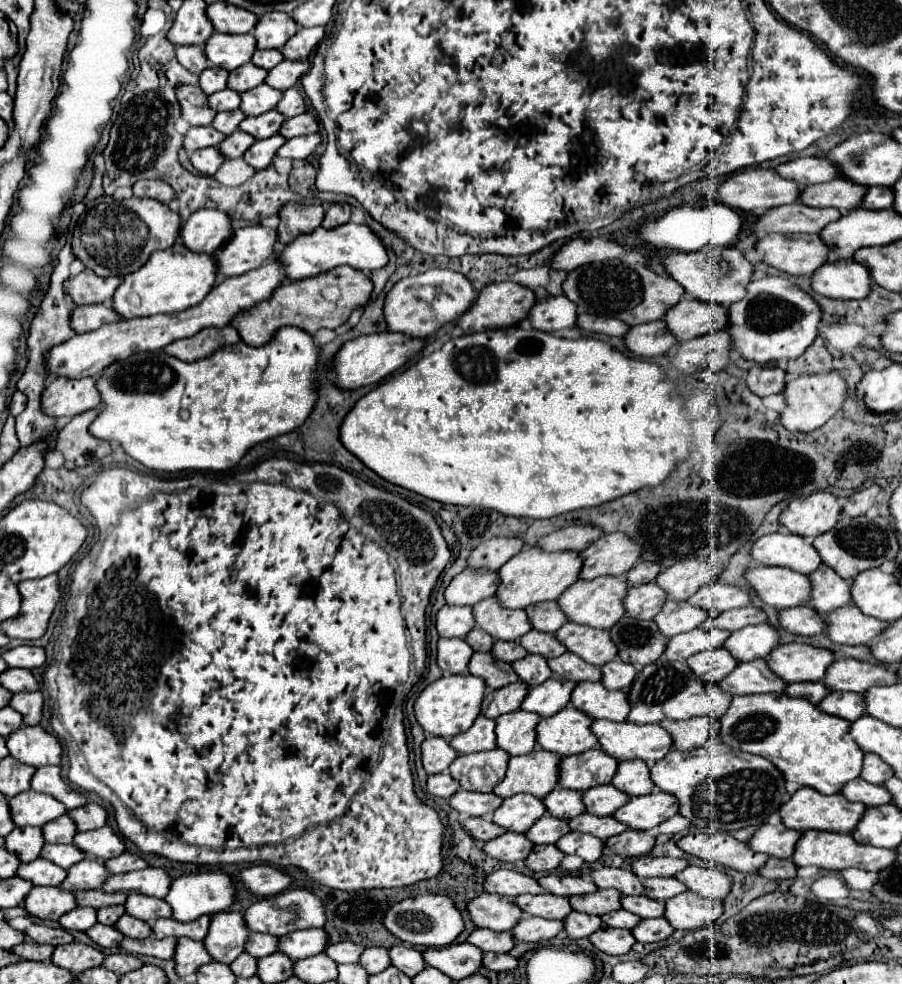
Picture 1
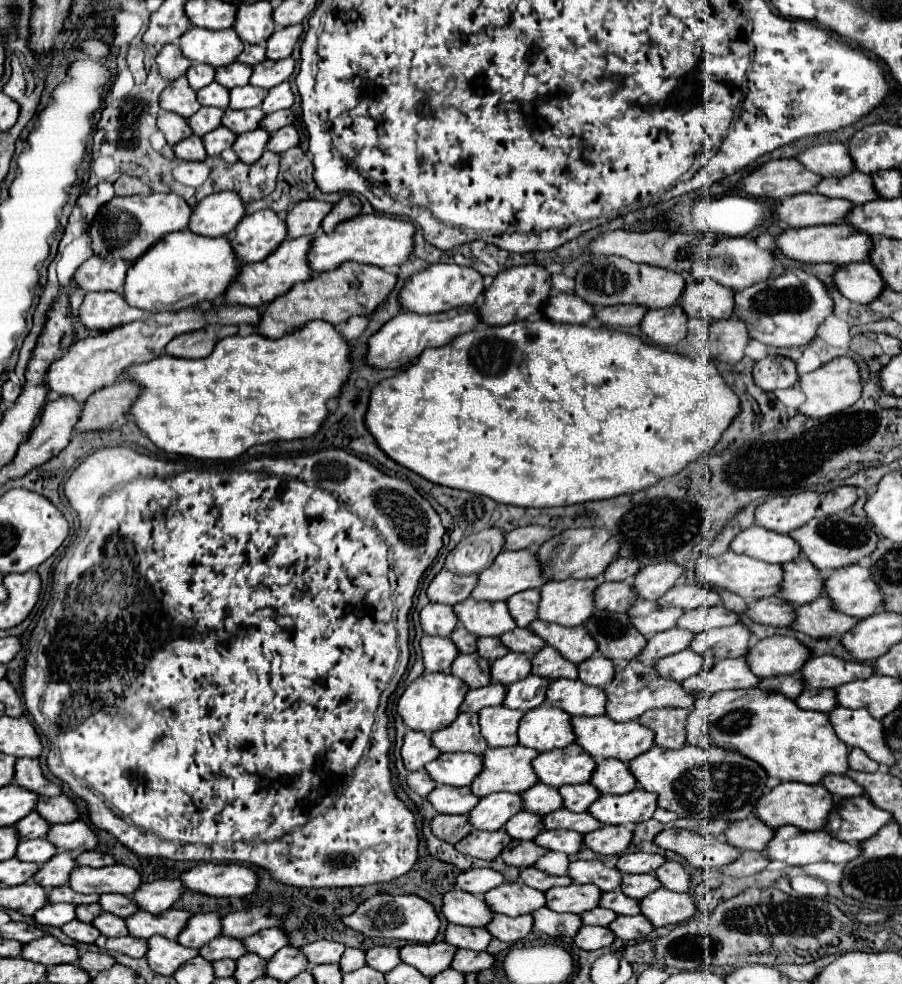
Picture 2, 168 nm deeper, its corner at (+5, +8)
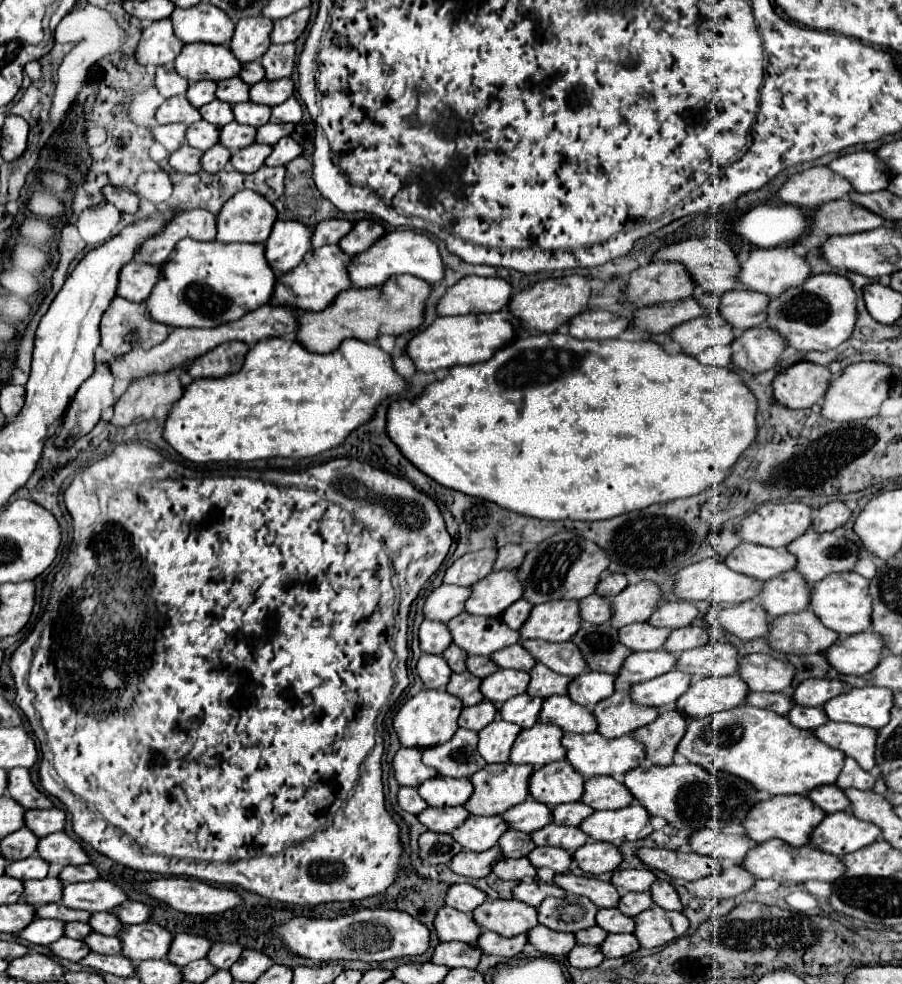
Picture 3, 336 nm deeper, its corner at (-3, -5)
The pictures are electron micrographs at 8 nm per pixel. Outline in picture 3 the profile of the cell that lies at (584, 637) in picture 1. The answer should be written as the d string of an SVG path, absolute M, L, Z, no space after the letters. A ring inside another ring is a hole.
M525 639L521 645L543 665L553 669L555 673L577 677L581 671L587 671L585 659L579 651L579 647L573 641L565 643L545 643L539 639Z

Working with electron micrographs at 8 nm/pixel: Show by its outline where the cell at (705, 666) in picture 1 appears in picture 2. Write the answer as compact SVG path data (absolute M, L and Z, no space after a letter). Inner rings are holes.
M681 650L677 654L665 656L655 664L655 670L659 672L661 678L665 680L675 680L675 682L683 682L685 678L697 674L699 670L703 670L705 666L709 666L711 660L709 658L701 658L701 654L693 654L693 650Z

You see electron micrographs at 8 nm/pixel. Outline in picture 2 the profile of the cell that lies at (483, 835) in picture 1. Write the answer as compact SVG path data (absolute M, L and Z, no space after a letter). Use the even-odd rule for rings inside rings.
M437 814L433 820L431 820L431 830L433 834L443 840L443 842L449 842L449 844L455 844L459 842L461 838L465 838L471 830L469 822L467 822L467 816L459 814L459 816L449 816L449 814Z

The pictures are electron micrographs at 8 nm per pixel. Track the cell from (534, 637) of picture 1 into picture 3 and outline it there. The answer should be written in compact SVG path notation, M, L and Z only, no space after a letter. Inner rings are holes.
M519 643L505 647L497 653L491 655L491 659L501 667L501 669L519 669L519 671L531 671L533 665L537 663L529 651L525 651Z

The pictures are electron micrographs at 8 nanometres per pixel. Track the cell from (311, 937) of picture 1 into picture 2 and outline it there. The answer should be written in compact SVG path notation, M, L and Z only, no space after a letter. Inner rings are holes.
M267 928L267 930L259 930L253 936L243 938L241 944L245 946L247 952L257 954L263 960L269 960L279 948L287 946L289 940L287 940L287 936L285 936L283 930L279 930L279 928Z

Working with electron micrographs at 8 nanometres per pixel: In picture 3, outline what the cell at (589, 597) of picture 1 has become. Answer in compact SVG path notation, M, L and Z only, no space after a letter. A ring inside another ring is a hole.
M575 599L547 601L535 605L525 625L519 629L521 639L543 639L551 643L571 641L581 629L581 615Z

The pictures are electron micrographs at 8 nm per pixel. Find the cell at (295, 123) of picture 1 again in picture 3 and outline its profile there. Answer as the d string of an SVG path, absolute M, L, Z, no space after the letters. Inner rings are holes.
M265 123L257 129L257 135L255 135L255 141L257 143L267 143L267 145L275 145L281 137L287 137L291 135L293 131L293 123Z

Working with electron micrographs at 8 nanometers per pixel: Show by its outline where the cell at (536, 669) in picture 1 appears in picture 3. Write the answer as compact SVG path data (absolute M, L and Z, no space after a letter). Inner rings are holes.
M499 669L497 673L483 679L481 693L485 695L485 699L493 701L495 705L501 705L511 697L525 693L527 685L529 685L529 673L515 669Z

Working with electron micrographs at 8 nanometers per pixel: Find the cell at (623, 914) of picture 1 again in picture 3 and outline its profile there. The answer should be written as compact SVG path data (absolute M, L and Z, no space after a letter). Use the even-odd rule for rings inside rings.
M589 927L585 931L577 931L575 937L581 945L601 945L607 937L607 931L601 931L601 927Z

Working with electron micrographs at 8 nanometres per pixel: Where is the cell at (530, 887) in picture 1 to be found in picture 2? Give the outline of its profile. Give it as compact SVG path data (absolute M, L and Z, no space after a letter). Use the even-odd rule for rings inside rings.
M471 868L467 872L461 872L455 878L455 888L469 892L469 894L485 894L503 882L505 882L503 874L499 874L491 868Z

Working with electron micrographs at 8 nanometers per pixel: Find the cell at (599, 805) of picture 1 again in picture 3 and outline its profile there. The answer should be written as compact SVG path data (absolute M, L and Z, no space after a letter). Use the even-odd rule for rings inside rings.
M581 801L563 803L563 805L553 807L553 823L579 827L591 813L593 813L593 809L585 807L585 803L581 803Z

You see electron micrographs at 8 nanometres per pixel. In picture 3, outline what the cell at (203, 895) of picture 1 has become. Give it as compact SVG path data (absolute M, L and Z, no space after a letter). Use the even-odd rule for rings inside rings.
M125 901L119 907L113 909L113 913L127 925L127 923L145 923L149 921L153 907L141 903L141 901Z

